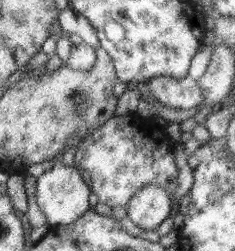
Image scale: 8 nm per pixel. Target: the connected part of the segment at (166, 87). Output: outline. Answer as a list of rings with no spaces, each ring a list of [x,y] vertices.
[[[159,75],[147,79],[146,84],[151,95],[168,108],[189,110],[199,108],[204,103],[199,81],[188,75],[180,79]]]

